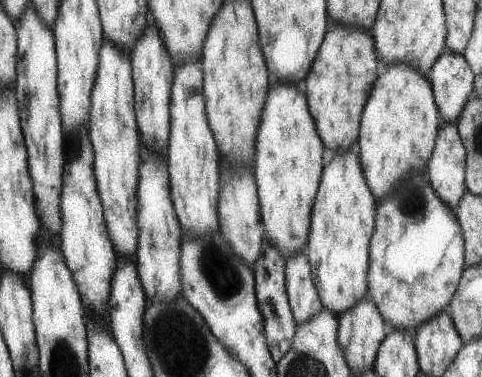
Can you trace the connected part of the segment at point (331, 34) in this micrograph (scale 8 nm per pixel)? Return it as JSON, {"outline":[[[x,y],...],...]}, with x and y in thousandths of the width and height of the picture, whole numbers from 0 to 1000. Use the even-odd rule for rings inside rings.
{"outline":[[[685,58],[624,231],[654,347],[670,390],[693,406],[720,401],[724,385],[737,387],[732,374],[741,374],[749,284],[782,210],[782,162],[766,80]]]}

